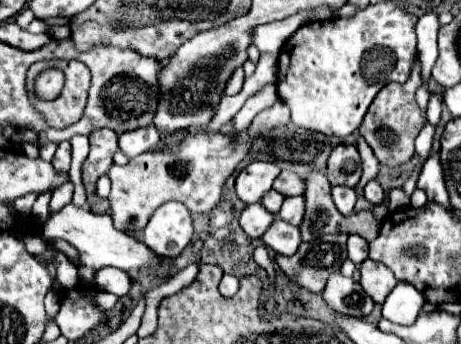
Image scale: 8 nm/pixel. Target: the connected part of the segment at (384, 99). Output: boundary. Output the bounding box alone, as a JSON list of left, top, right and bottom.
[359,59,427,167]

